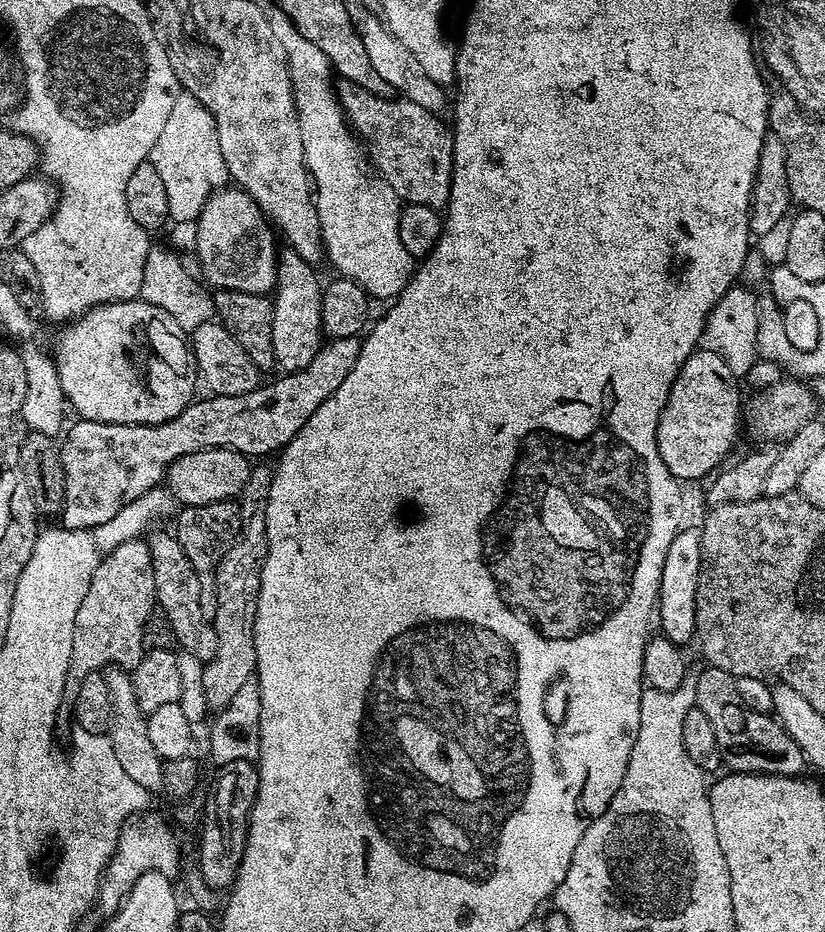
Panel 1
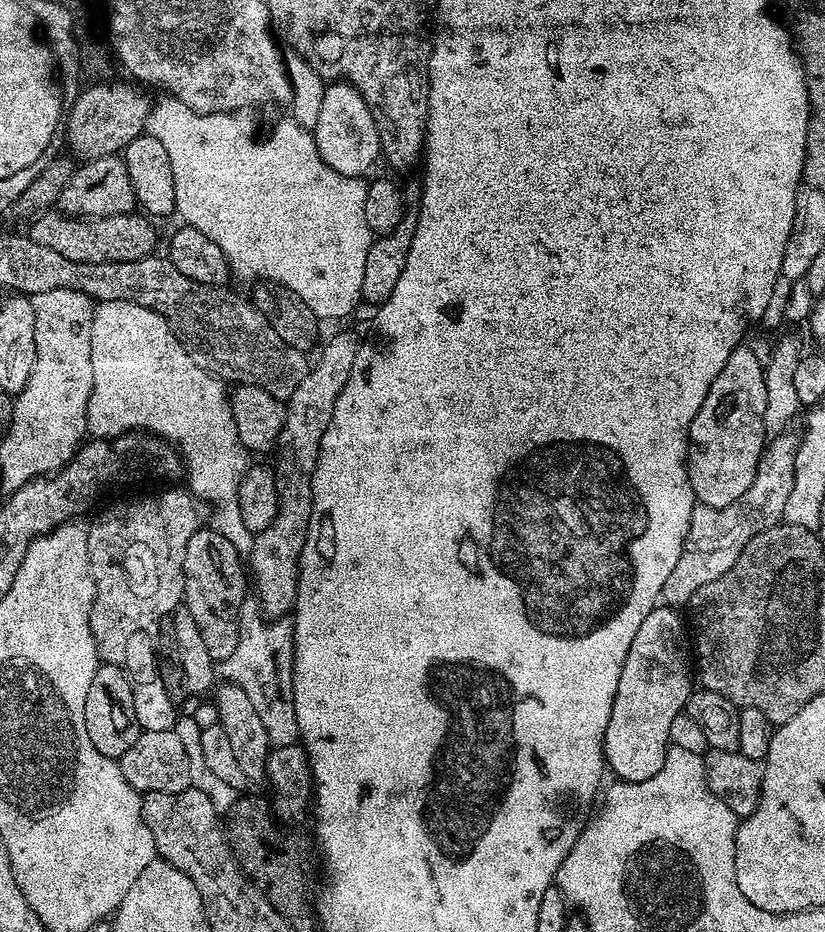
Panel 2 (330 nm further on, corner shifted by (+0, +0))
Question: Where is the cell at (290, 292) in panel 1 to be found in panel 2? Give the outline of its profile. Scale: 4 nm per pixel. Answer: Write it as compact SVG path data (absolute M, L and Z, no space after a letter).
M335 81L325 87L321 113L312 133L319 156L332 170L347 177L363 177L382 154L377 123L370 108L356 88L344 81Z

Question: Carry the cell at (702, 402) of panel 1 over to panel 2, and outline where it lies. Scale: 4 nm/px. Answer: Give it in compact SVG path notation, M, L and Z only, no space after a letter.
M747 346L736 348L734 354L730 354L726 366L722 366L722 374L714 378L706 394L706 402L702 402L702 410L694 414L694 422L690 422L688 431L688 481L696 504L705 504L711 508L730 506L730 502L738 502L738 498L750 490L758 462L764 456L764 423L769 419L766 414L765 367L765 361L756 357L754 349Z

